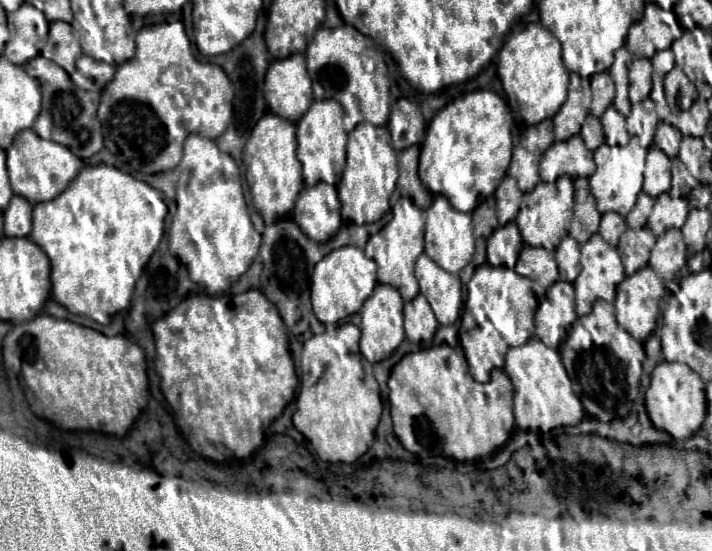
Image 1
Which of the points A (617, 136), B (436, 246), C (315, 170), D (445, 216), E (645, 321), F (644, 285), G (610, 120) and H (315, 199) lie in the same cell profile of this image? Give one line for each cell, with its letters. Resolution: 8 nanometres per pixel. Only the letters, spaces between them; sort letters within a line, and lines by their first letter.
A G
B D
C
E F
H

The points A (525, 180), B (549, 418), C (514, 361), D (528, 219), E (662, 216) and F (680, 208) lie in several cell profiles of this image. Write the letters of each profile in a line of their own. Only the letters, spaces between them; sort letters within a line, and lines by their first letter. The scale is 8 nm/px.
A
B C
D
E F

